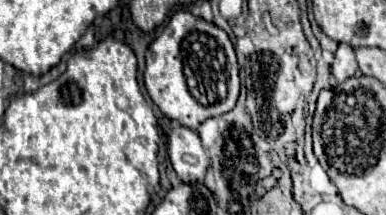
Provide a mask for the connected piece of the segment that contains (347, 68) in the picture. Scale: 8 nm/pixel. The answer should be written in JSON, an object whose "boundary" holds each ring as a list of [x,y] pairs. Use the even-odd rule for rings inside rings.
{"boundary":[[[341,43],[339,49],[335,51],[335,61],[331,65],[331,73],[337,83],[343,83],[349,77],[355,77],[359,73],[359,67],[355,61],[355,51],[349,45]]]}

